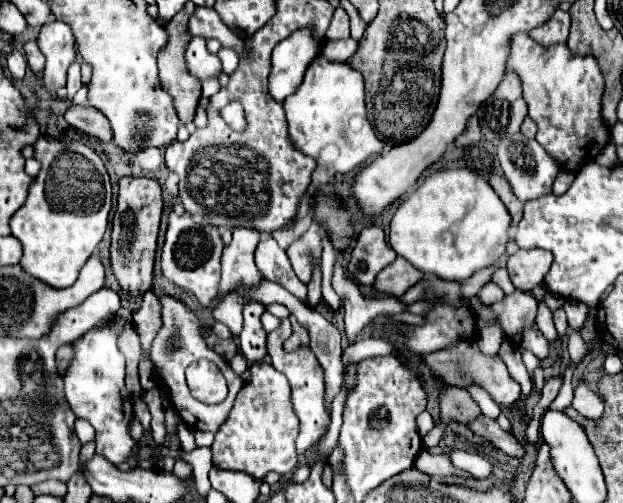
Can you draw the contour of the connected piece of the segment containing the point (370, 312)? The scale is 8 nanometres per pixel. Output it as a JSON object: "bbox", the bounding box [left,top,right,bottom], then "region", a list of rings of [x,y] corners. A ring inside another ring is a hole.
{"bbox":[333,256,407,344],"region":[[[343,256],[337,258],[335,264],[335,274],[333,274],[333,288],[339,294],[339,298],[343,300],[345,306],[345,336],[347,342],[353,344],[355,338],[359,336],[359,332],[377,316],[391,312],[399,314],[407,310],[407,304],[403,304],[397,298],[365,298],[359,292],[359,286],[353,284],[353,280],[349,280],[345,276],[345,260]]]}

